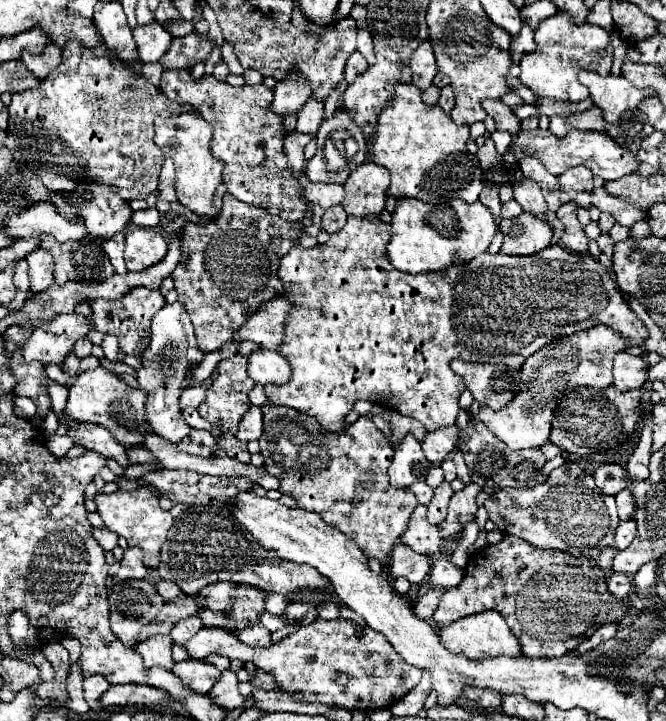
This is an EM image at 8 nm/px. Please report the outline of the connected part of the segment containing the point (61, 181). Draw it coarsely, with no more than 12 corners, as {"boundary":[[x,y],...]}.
{"boundary":[[101,39],[63,47],[7,131],[41,123],[67,155],[13,151],[49,191],[155,193],[170,100]]}

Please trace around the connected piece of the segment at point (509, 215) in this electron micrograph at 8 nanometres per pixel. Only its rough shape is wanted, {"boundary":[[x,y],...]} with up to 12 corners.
{"boundary":[[517,201],[503,203],[503,219],[515,219],[523,213]]}

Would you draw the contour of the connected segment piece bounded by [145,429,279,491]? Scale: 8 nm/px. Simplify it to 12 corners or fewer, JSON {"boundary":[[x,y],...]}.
{"boundary":[[191,429],[187,441],[145,435],[167,469],[201,475],[247,477],[267,491],[279,479],[263,465],[225,455],[209,431]]}

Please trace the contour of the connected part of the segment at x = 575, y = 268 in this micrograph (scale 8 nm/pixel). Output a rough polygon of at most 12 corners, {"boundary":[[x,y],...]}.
{"boundary":[[349,217],[277,277],[269,403],[453,425],[453,359],[649,337],[613,275],[551,245],[409,275]]}

